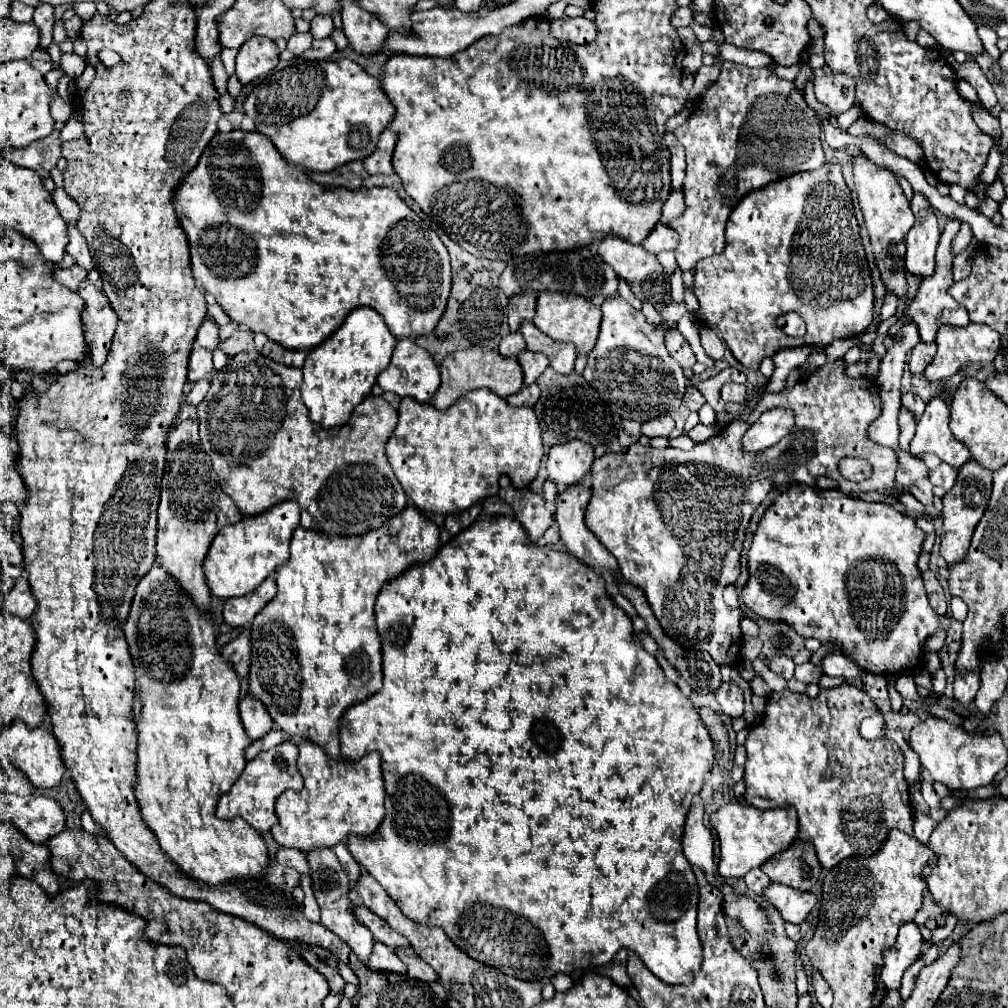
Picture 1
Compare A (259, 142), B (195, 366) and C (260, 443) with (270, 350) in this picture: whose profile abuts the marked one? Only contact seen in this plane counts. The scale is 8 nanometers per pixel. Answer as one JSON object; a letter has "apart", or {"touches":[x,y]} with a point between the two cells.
{"A":{"touches":[286,347]},"B":"apart","C":{"touches":[279,361]}}

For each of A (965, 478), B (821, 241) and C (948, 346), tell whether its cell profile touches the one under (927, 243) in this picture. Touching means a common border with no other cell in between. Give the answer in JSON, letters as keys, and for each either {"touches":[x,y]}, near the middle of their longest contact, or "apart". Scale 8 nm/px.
{"A":"apart","B":"apart","C":"apart"}

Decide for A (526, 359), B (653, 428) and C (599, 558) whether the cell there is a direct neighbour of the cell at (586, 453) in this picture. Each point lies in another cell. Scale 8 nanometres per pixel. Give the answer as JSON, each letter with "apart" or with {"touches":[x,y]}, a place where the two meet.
{"A":"apart","B":"apart","C":{"touches":[570,485]}}

